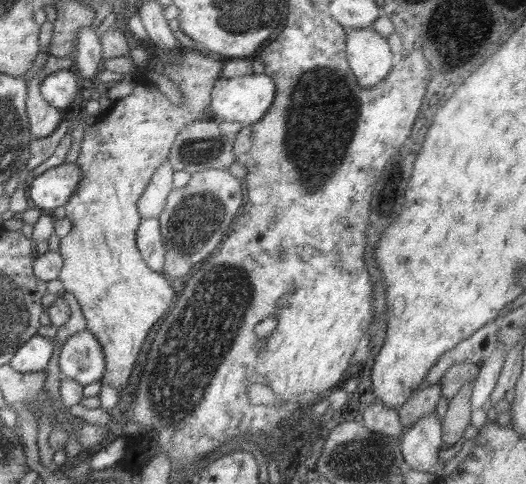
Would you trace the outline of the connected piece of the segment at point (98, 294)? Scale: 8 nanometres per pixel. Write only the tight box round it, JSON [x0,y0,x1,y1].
[57,49,223,391]

